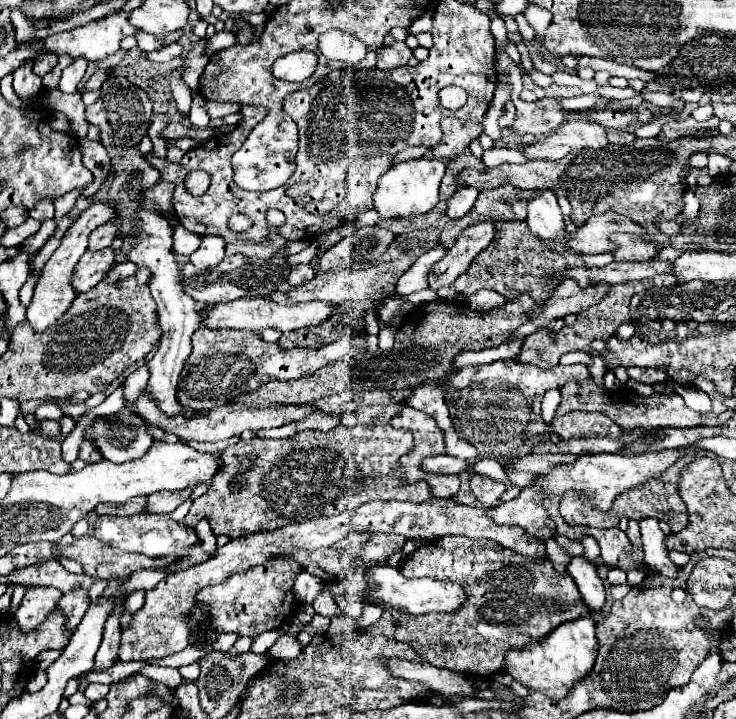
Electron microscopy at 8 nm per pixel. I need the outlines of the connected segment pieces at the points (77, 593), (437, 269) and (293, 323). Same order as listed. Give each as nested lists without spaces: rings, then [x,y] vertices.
[[[73,588],[71,592],[65,592],[61,596],[61,602],[57,606],[57,610],[61,610],[65,614],[65,628],[73,634],[77,624],[81,622],[85,610],[89,608],[89,596],[85,588]]]
[[[477,222],[477,224],[469,226],[459,236],[455,246],[447,252],[447,256],[431,266],[429,290],[437,292],[439,288],[453,284],[455,278],[461,276],[469,268],[469,264],[477,256],[477,252],[481,252],[483,248],[489,246],[489,242],[493,240],[493,232],[495,232],[493,222]]]
[[[239,298],[227,304],[215,304],[215,306],[205,306],[207,318],[205,326],[207,328],[243,328],[251,332],[261,332],[265,328],[275,328],[281,332],[291,332],[299,328],[309,328],[315,324],[321,324],[323,320],[329,320],[335,314],[335,306],[327,302],[301,302],[293,306],[279,306],[267,298]]]

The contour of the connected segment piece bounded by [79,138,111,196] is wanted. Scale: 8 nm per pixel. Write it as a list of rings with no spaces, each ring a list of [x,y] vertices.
[[[79,138],[79,150],[83,156],[83,164],[95,174],[93,184],[89,184],[83,191],[82,196],[91,196],[99,192],[101,184],[109,178],[111,172],[111,158],[101,142],[91,142],[87,138]]]

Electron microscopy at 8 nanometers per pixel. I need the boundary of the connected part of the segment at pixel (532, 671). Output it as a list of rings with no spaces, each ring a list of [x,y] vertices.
[[[575,618],[567,624],[561,624],[559,628],[555,628],[555,632],[551,632],[551,636],[545,636],[543,640],[531,640],[531,644],[527,644],[527,648],[513,648],[511,652],[507,652],[505,656],[505,672],[513,676],[513,680],[521,682],[523,686],[527,686],[533,692],[543,692],[549,698],[561,700],[567,696],[569,688],[581,680],[595,664],[597,658],[597,638],[595,638],[595,622],[591,618]]]

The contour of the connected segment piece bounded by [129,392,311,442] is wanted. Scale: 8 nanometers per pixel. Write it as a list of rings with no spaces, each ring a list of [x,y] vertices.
[[[143,392],[139,396],[137,402],[129,404],[129,408],[133,408],[137,414],[141,414],[143,420],[147,420],[149,424],[159,424],[159,428],[163,430],[169,430],[173,434],[177,434],[179,438],[183,440],[209,440],[209,442],[217,442],[217,440],[227,440],[231,436],[239,436],[241,432],[245,430],[259,430],[259,428],[275,428],[275,426],[283,426],[283,424],[289,424],[293,420],[303,420],[307,414],[311,414],[311,408],[305,408],[305,406],[269,406],[269,408],[239,408],[237,410],[231,410],[231,408],[217,408],[217,412],[211,412],[209,416],[199,416],[195,414],[191,420],[183,418],[183,416],[175,416],[175,418],[167,418],[163,412],[159,412],[157,404],[153,400],[149,400],[149,396]]]

